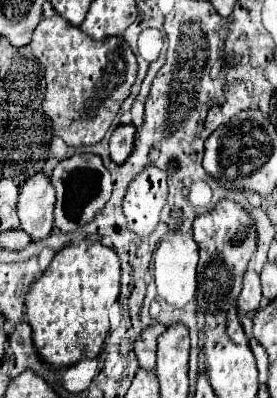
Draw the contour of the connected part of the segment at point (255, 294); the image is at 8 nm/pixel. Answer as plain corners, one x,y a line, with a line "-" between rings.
253,269
245,271
243,277
243,289
237,297
237,305
243,313
253,315
259,309
259,301
261,301
261,283
259,283
259,275

